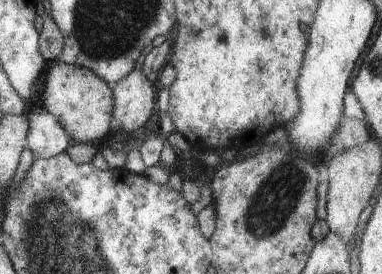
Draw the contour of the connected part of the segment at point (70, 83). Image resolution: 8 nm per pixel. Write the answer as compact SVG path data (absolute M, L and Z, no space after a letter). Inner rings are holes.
M61 62L50 63L44 91L42 91L42 105L66 131L68 138L82 144L98 141L106 137L111 131L113 112L113 96L111 85L106 84L90 69Z

